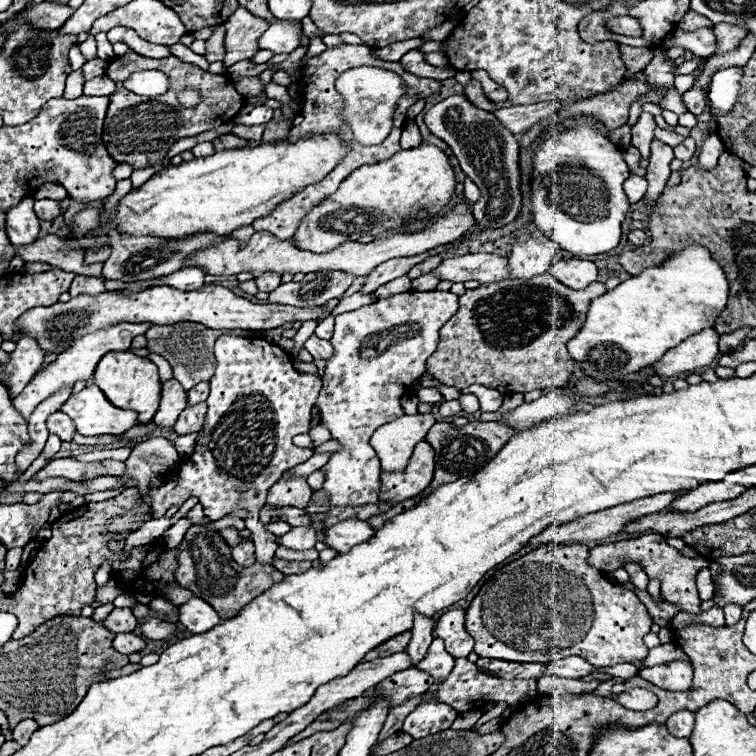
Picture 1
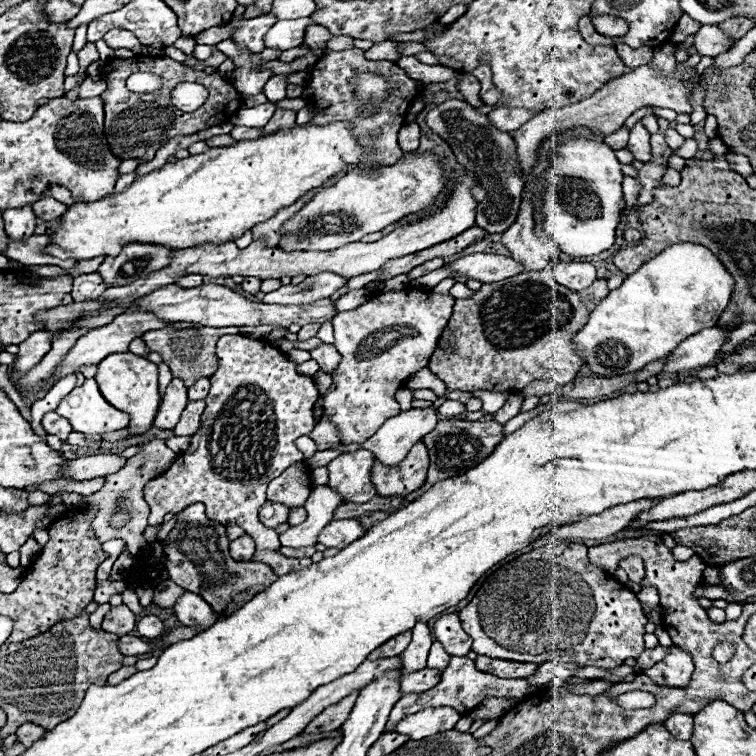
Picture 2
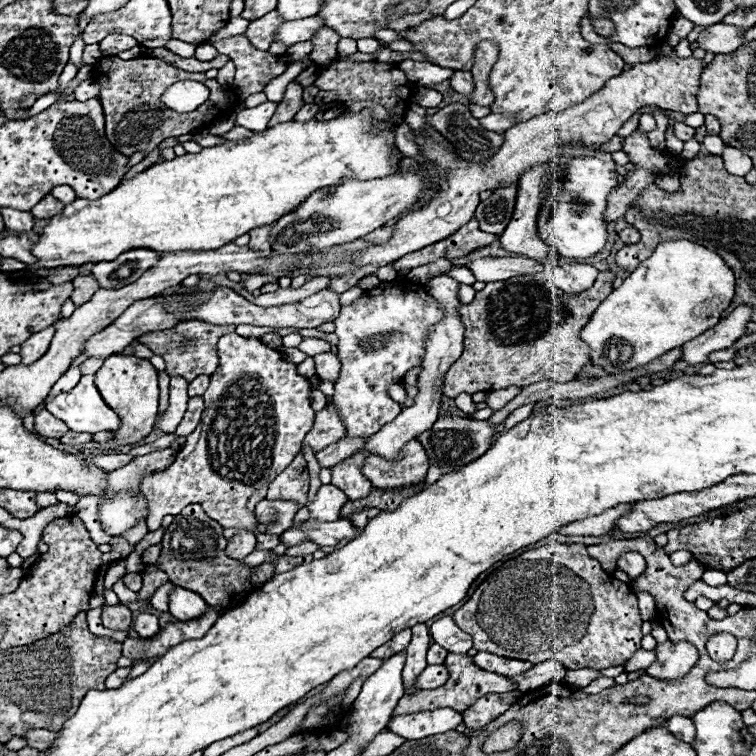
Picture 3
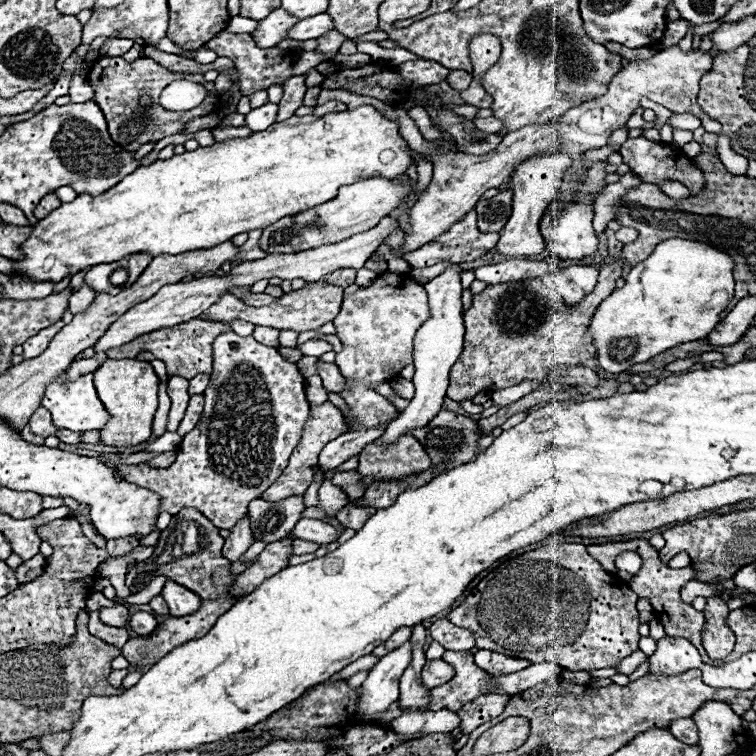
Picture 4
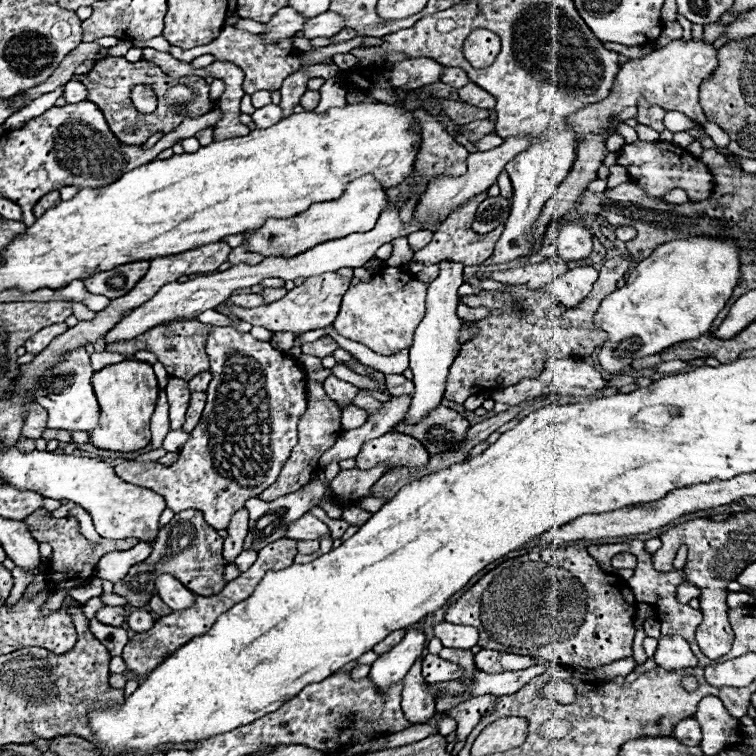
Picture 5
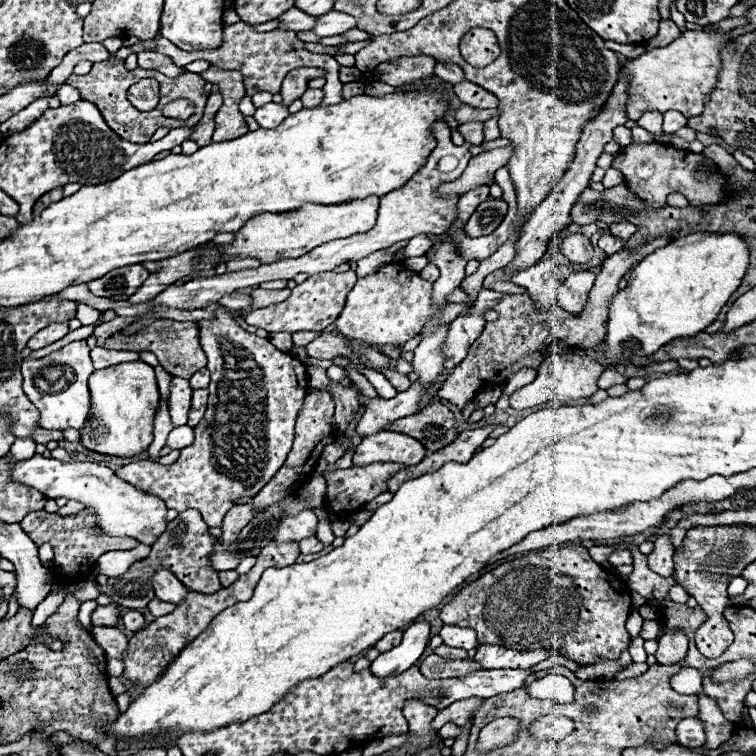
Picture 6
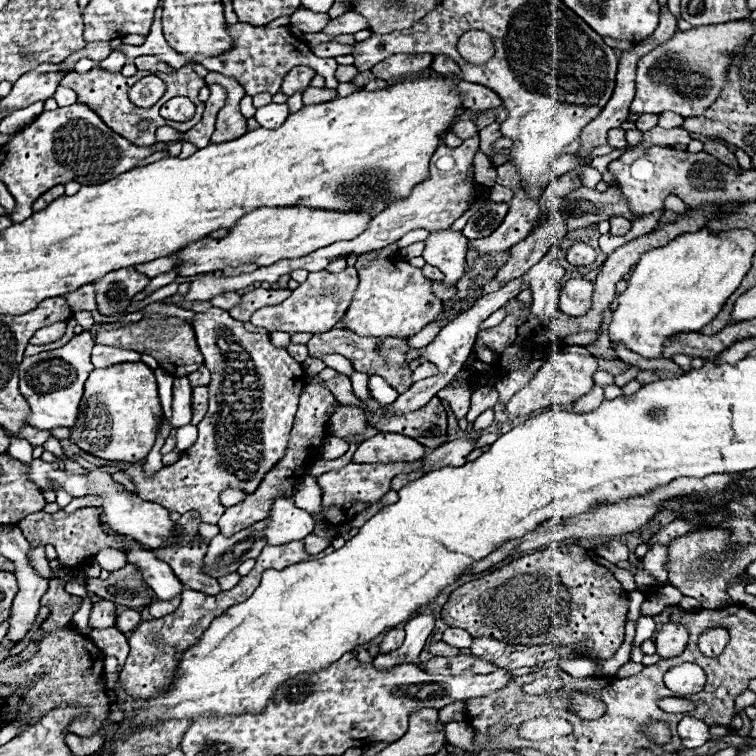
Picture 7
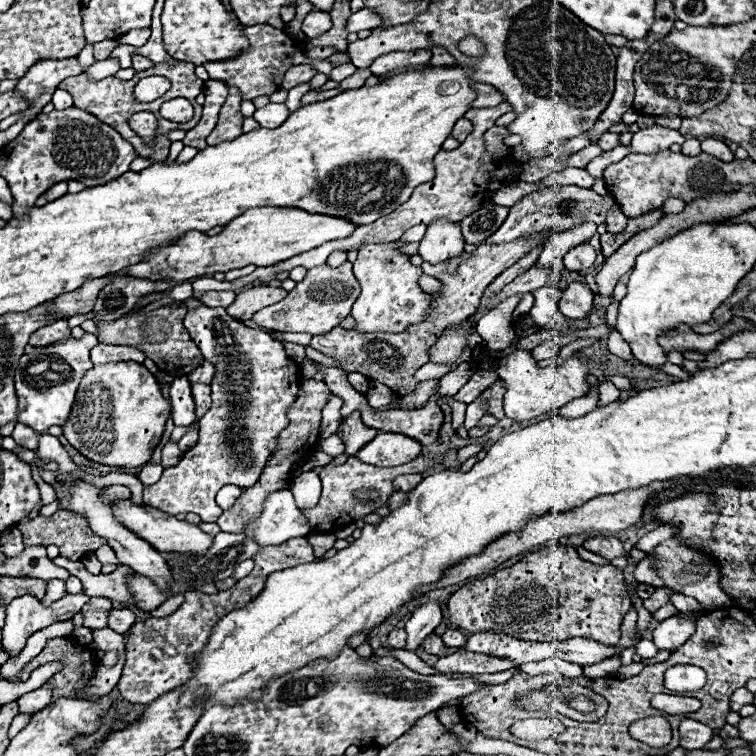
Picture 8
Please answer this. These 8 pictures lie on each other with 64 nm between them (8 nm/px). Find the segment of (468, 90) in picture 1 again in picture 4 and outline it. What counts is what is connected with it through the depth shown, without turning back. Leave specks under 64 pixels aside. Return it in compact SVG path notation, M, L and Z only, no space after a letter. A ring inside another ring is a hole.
M452 70L452 74L450 74L446 80L448 80L448 84L450 84L454 90L462 92L462 90L466 90L466 86L472 82L472 76L470 76L468 72L464 72L464 70Z

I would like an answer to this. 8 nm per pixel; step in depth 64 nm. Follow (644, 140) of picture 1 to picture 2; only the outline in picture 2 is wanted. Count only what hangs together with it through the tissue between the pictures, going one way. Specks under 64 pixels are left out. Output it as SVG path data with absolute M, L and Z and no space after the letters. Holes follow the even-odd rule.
M638 120L638 122L634 124L634 128L630 130L628 148L632 150L632 154L634 154L636 160L640 160L640 162L650 162L652 154L650 154L648 146L650 146L650 134L648 134L648 130L644 128L642 120Z

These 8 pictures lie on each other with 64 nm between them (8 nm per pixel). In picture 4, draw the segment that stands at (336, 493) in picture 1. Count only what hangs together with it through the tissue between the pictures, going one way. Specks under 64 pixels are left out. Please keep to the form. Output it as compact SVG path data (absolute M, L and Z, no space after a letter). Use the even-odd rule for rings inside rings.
M394 272L378 276L372 286L358 288L356 294L344 298L334 326L342 340L336 364L346 380L346 388L340 396L350 408L350 430L366 430L368 426L378 426L380 422L388 422L396 416L398 408L378 394L374 386L396 378L404 366L414 362L414 336L428 318L430 308L422 284ZM348 470L348 472L338 472L334 474L332 478L332 484L344 488L344 492L350 496L350 500L356 500L356 498L362 498L364 496L364 484L362 484L362 478L356 470Z

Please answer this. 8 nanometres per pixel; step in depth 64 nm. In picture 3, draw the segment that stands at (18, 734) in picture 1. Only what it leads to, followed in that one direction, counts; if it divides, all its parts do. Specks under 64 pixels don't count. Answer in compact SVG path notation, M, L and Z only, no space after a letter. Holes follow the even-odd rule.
M32 728L32 730L28 730L26 734L24 734L24 740L26 740L26 744L30 746L30 748L36 748L36 750L42 750L42 748L48 748L50 744L52 744L52 740L56 738L56 734L54 732L48 732L48 730L36 730L36 728Z

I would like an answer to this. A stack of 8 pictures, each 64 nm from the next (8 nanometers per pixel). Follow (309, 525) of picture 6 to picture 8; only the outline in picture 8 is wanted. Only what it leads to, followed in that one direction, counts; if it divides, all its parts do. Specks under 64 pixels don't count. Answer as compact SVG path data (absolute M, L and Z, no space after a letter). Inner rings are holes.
M284 488L284 490L272 492L266 498L262 516L250 522L244 528L244 532L252 534L252 538L260 546L272 546L292 538L308 536L312 528L308 526L308 520L304 518L302 510L296 508L292 490Z

